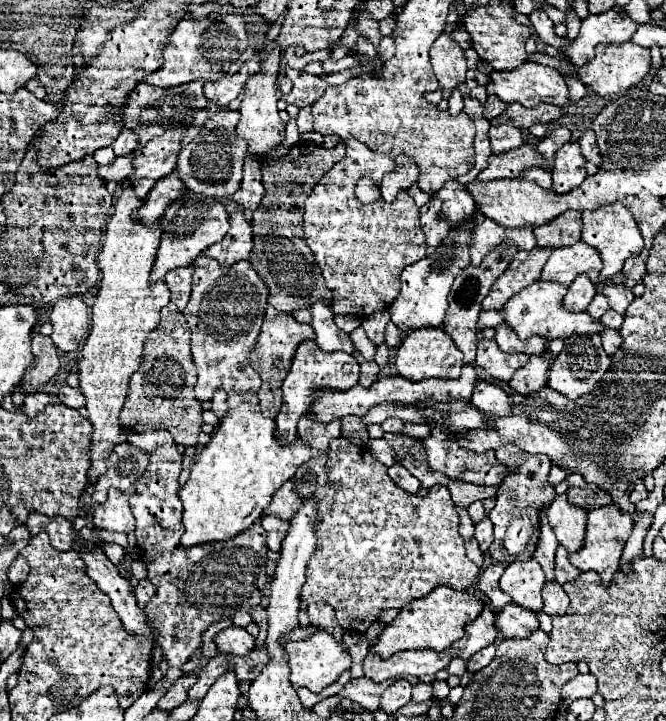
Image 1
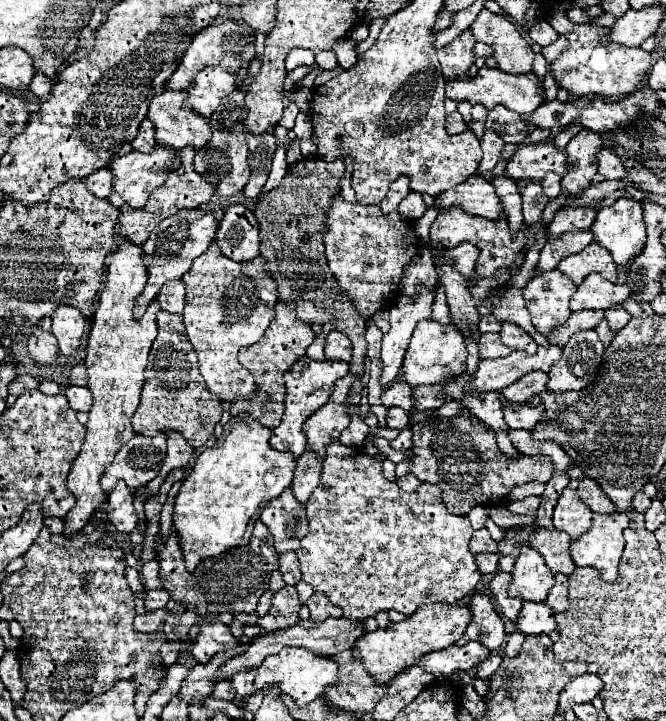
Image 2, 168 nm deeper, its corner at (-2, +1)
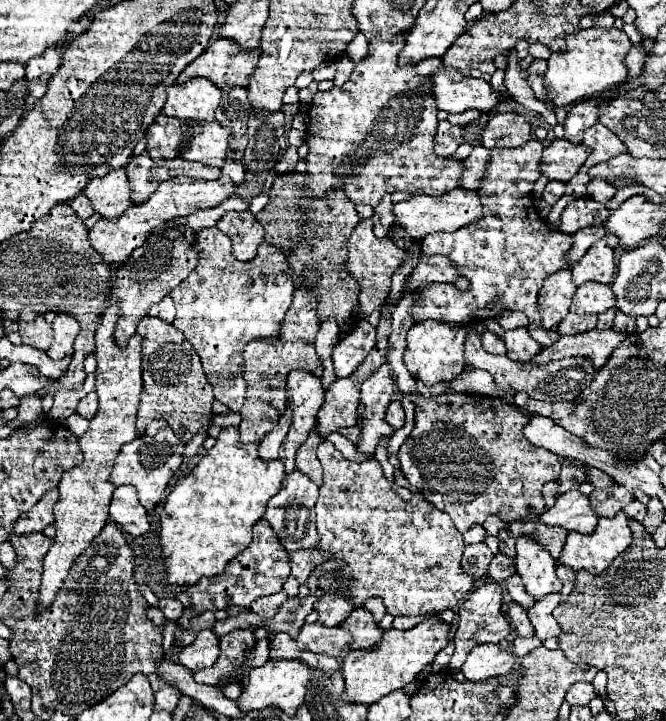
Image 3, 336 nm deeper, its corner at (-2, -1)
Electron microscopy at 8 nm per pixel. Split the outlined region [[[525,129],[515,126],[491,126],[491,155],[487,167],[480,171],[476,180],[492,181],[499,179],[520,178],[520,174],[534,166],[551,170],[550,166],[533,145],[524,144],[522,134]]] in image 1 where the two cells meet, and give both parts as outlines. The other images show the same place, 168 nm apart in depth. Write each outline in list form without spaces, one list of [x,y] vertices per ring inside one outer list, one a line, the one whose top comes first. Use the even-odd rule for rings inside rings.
[[[491,126],[490,144],[491,154],[504,154],[509,149],[516,149],[524,144],[522,134],[525,129],[515,128],[515,126]]]
[[[525,143],[516,149],[509,149],[504,154],[491,154],[487,159],[487,167],[480,171],[476,180],[492,181],[499,179],[520,178],[520,174],[534,166],[551,170],[550,166],[533,145]]]

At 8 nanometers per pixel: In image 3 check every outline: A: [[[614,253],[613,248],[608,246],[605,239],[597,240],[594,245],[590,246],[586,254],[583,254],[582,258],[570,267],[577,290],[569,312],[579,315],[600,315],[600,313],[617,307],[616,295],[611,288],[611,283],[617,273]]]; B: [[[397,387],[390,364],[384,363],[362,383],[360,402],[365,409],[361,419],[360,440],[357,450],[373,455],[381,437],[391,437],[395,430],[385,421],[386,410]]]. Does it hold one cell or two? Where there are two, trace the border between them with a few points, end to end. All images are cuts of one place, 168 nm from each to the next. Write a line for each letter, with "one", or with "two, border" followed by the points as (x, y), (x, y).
A: two, border (610, 285), (608, 283), (586, 280), (577, 286)
B: one

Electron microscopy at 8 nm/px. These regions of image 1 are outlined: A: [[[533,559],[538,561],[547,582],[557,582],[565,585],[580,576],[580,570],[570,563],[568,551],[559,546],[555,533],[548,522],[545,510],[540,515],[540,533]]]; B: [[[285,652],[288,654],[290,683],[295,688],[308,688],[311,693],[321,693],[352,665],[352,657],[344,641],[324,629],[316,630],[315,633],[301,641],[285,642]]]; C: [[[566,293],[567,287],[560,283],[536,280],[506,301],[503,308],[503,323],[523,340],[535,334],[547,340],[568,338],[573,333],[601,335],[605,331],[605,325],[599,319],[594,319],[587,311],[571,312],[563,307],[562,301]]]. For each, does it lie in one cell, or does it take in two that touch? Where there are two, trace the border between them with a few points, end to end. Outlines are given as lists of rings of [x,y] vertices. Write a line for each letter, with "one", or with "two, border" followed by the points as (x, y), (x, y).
A: two, border (559, 546), (555, 550), (554, 555), (554, 575), (556, 581)
B: one
C: one

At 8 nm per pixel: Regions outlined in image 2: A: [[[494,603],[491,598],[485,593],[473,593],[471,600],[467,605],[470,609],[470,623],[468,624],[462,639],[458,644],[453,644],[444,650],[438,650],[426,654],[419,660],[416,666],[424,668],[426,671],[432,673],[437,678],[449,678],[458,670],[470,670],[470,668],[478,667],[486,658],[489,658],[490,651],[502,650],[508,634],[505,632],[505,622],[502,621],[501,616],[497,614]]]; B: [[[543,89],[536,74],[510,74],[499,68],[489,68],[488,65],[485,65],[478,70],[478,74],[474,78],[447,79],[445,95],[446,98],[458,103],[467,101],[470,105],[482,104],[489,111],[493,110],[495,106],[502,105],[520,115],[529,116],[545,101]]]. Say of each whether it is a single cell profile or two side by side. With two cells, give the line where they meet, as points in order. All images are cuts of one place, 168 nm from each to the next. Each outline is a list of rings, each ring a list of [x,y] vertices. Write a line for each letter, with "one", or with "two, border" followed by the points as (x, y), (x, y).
A: two, border (458, 644), (476, 640), (491, 650)
B: one

